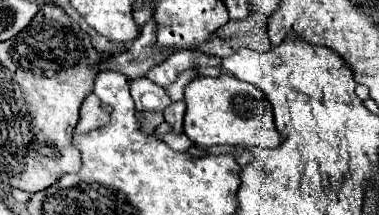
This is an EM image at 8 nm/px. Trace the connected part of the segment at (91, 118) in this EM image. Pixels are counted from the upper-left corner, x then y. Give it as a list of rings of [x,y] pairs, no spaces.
[[[88,94],[88,98],[80,106],[80,120],[76,124],[76,132],[90,132],[94,128],[102,128],[110,122],[110,114],[104,112],[102,100],[96,94]]]

